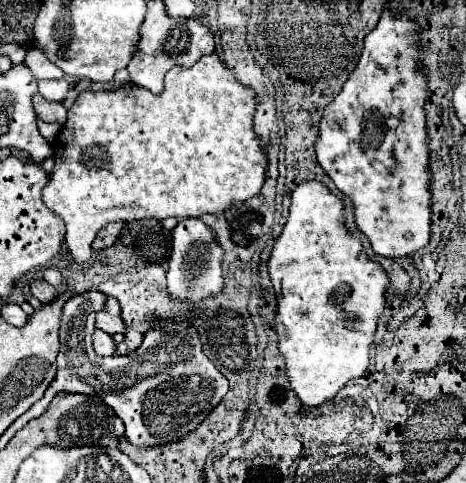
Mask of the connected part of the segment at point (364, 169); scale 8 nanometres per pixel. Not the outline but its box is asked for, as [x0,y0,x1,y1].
[314,7,432,259]

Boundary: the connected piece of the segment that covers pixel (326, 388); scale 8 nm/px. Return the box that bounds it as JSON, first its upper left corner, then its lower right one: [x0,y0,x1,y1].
[268,181,388,407]

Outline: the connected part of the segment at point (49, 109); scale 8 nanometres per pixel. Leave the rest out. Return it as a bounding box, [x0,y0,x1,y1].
[32,93,68,125]

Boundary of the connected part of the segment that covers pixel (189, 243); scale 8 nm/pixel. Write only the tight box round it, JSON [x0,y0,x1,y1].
[168,217,224,303]

